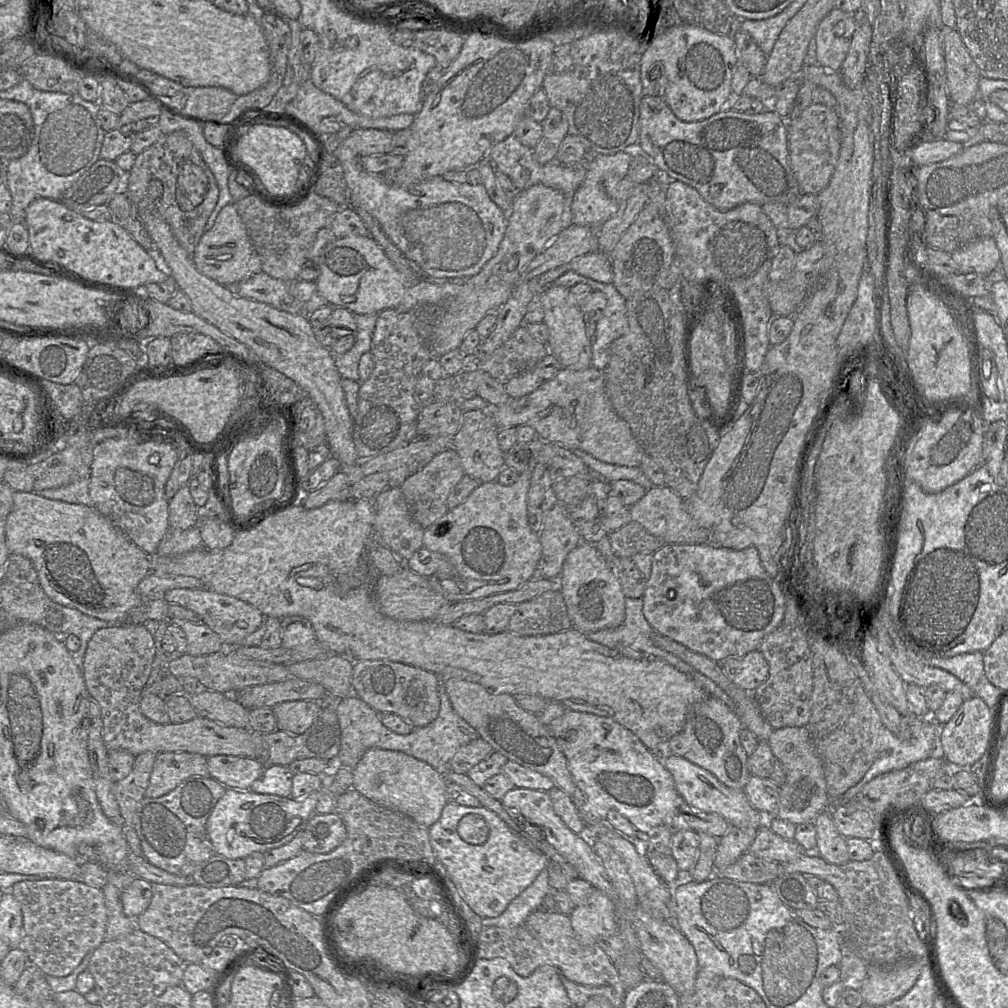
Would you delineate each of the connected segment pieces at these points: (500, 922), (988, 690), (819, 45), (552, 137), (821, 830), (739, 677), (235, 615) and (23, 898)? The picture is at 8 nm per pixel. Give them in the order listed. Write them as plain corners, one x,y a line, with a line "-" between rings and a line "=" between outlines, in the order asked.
543,869
534,882
512,900
497,917
482,918
483,928
497,926
514,928
520,926
534,911
540,909
551,892
548,869
=
983,651
968,652
958,654
952,657
918,657
918,658
919,662
923,662
924,664
943,669
953,674
965,685
967,685
977,697
980,697
990,709
993,708
995,710
1000,699
1000,696
1002,695
1005,689
999,689
988,680
984,671
=
834,8
820,22
814,37
817,62
826,69
839,72
855,29
855,16
=
551,107
542,122
542,136
534,148
534,158
546,165
556,161
556,154
565,136
568,135
568,122
564,114
=
831,810
822,811
814,820
816,827
816,852
831,864
841,865
848,862
849,854
847,843
839,833
833,821
=
760,650
742,657
728,657
721,665
726,676
747,692
753,692
769,676
769,665
=
205,587
172,589
167,591
162,598
169,604
179,604
199,615
202,623
218,634
225,647
241,645
246,636
255,632
262,625
265,617
251,604
=
30,879
16,882
9,890
18,900
22,911
22,940
20,948
45,974
65,977
71,974
83,958
105,940
108,922
104,895
100,888
71,879

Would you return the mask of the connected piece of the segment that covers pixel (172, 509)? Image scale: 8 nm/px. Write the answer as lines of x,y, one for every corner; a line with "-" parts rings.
188,483
183,485
168,501
168,523
170,528
187,529
198,526
197,506
190,494

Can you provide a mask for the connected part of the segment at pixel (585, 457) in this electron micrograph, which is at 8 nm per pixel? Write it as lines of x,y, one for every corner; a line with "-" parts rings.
570,450
572,450
577,456
579,456
591,471
597,473
608,483
612,483
618,480
631,480
641,485
646,490
649,490
654,486
650,479
643,472
641,467
627,467
611,464
595,458
584,450

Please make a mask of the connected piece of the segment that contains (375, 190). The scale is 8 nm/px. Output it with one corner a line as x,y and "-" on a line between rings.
344,138
334,155
344,171
348,206
362,208
379,223
391,242
432,278
470,278
496,254
507,217
481,184
453,183
436,176
408,186
392,186
383,174
365,171

